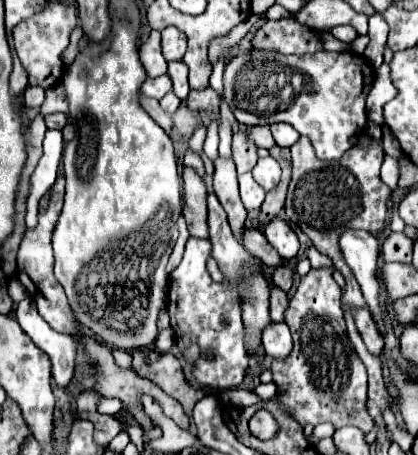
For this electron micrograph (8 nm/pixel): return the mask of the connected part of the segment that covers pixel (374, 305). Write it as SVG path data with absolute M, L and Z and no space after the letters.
M346 231L346 235L342 235L340 239L340 247L348 267L356 275L356 281L378 325L378 331L384 335L384 315L380 309L380 281L376 277L380 243L374 235L366 231Z

